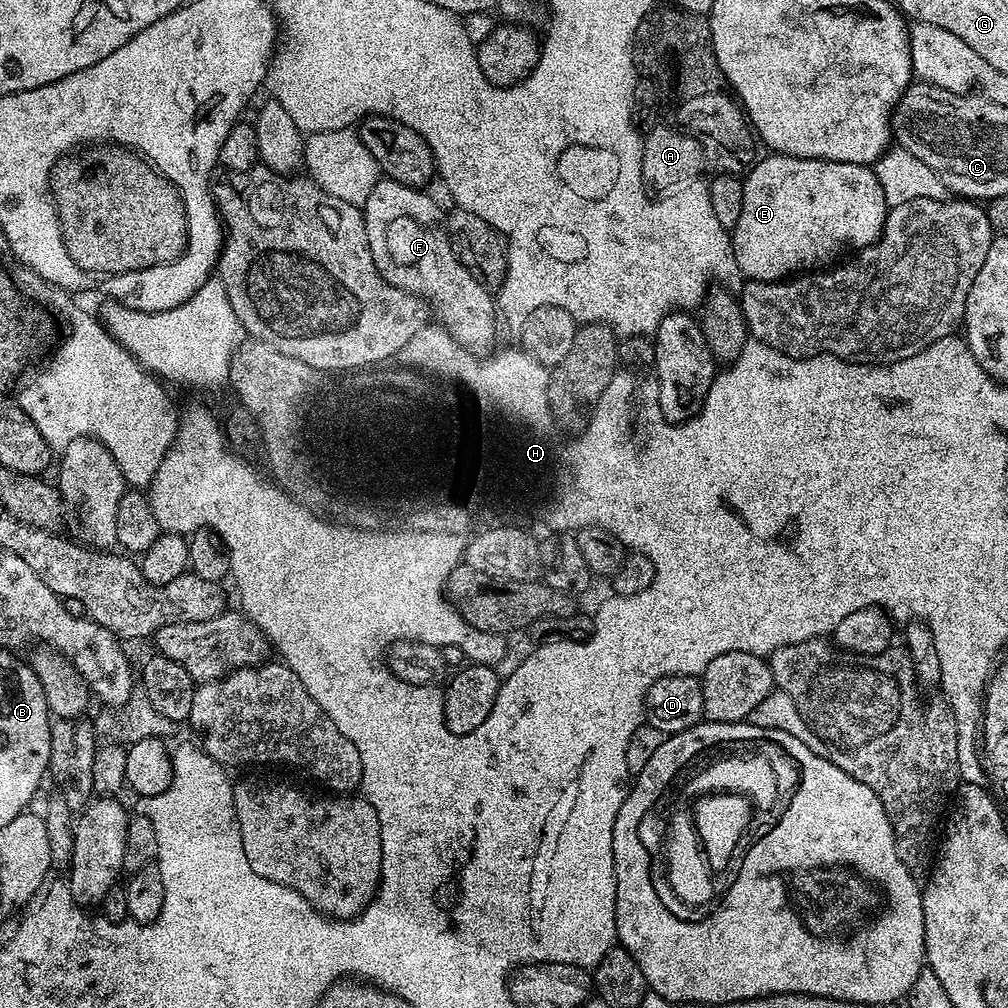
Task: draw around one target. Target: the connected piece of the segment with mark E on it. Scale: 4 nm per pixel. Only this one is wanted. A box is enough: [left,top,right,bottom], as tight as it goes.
[731,154,889,280]

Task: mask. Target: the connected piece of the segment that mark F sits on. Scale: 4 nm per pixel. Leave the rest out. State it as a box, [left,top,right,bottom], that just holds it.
[362,178,498,349]

